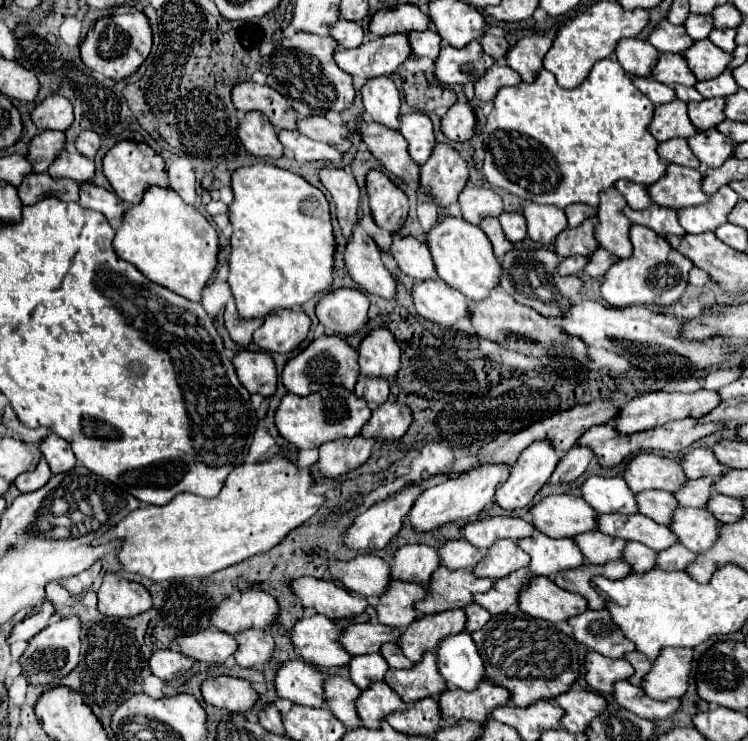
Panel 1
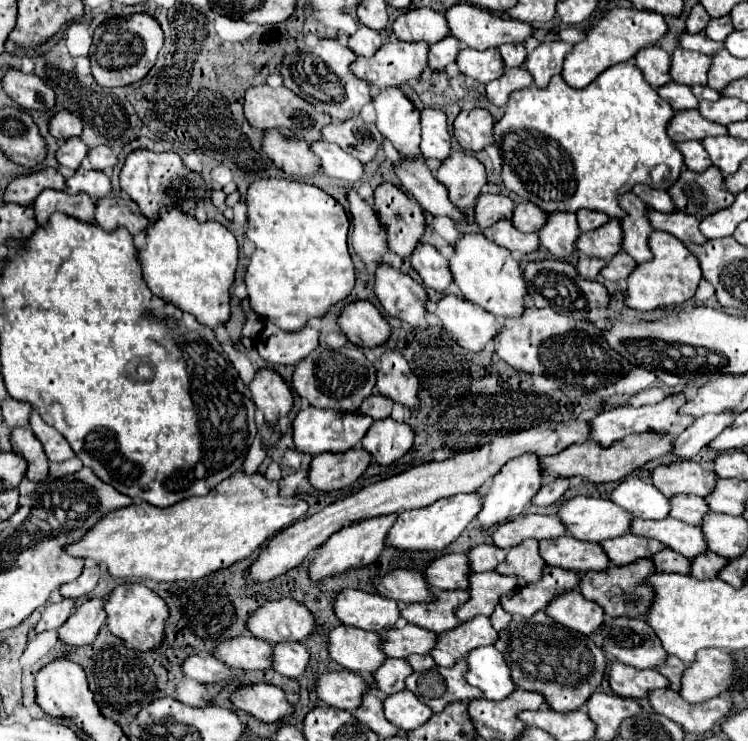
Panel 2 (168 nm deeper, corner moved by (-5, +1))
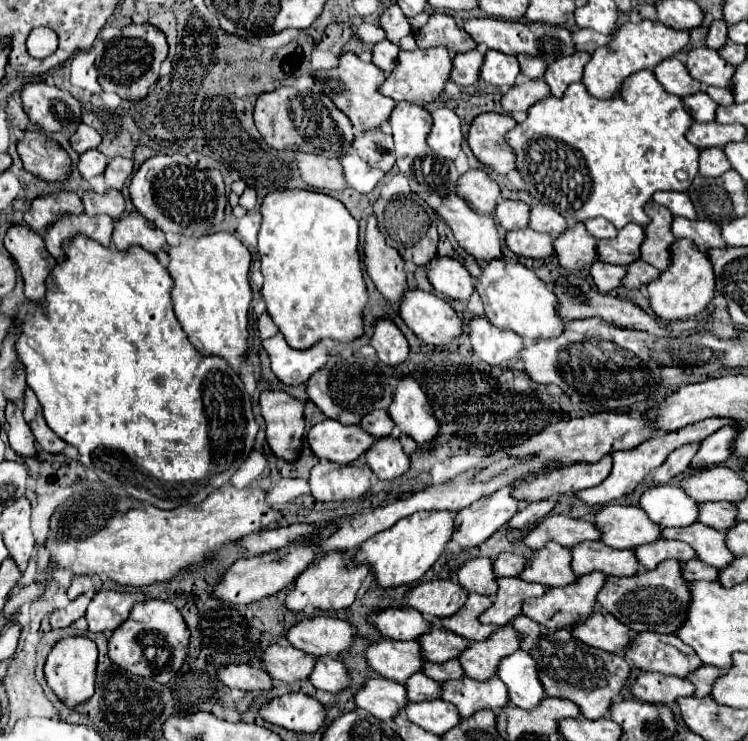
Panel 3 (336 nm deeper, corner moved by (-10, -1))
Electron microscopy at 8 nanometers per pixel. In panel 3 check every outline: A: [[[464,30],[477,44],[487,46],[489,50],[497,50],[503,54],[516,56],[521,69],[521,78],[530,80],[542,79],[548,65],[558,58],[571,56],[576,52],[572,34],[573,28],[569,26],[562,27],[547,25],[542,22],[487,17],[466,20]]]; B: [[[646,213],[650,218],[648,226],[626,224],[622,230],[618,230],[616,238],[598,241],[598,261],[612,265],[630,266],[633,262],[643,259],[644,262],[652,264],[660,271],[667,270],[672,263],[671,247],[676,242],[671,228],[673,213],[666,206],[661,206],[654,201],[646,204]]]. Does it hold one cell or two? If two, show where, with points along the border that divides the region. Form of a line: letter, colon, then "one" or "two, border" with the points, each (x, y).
A: two, border (516, 56), (519, 53), (535, 55), (540, 57), (547, 65)
B: two, border (644, 227), (644, 240), (640, 246), (641, 258)

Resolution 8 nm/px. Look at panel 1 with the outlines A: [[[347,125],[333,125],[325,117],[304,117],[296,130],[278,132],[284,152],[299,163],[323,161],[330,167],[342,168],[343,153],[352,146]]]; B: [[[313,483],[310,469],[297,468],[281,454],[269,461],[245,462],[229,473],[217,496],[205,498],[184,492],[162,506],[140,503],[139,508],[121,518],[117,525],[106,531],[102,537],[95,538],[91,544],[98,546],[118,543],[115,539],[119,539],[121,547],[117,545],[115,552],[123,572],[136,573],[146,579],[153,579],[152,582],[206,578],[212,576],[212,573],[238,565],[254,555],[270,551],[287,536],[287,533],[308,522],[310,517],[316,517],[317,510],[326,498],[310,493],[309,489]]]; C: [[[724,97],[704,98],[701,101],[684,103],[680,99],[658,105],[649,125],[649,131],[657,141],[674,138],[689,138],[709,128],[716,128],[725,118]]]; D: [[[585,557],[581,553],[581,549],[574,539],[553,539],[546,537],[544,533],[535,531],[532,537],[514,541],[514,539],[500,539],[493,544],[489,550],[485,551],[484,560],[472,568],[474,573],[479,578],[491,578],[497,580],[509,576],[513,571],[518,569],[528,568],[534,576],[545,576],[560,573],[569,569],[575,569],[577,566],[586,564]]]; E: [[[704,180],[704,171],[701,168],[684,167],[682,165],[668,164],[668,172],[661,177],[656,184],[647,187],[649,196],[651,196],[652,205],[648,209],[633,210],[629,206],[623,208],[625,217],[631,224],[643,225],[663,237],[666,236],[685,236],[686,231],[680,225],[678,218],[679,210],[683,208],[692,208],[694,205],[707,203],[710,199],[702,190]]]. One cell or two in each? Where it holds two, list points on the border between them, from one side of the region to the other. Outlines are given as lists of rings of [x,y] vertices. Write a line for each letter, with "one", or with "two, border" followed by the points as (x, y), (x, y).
A: two, border (296, 130), (320, 142), (331, 144), (342, 154)
B: one
C: two, border (688, 103), (688, 118), (699, 130)
D: two, border (517, 541), (516, 544), (529, 558), (528, 567)
E: two, border (652, 203), (655, 202), (661, 206), (678, 211)

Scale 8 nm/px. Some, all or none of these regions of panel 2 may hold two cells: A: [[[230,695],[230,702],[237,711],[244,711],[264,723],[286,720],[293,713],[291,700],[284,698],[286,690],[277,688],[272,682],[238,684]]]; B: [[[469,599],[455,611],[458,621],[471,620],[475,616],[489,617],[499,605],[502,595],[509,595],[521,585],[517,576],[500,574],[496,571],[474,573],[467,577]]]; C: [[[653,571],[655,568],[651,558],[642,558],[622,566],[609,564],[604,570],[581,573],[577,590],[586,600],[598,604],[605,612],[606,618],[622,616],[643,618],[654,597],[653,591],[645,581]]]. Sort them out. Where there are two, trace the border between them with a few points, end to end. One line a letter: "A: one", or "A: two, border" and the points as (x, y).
A: one
B: one
C: one

